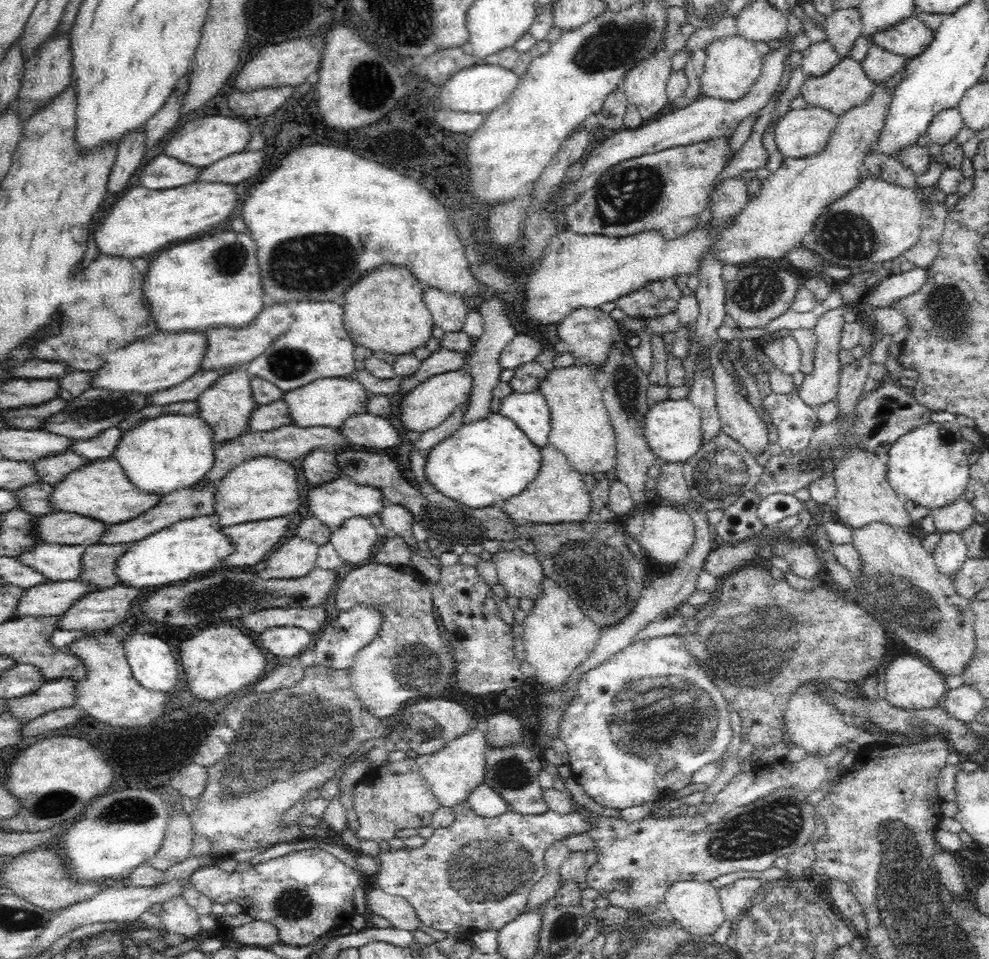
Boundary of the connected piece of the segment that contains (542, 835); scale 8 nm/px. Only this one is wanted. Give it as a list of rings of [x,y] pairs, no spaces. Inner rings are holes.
[[[467,802],[452,809],[455,815],[453,824],[436,829],[424,845],[381,850],[376,857],[380,870],[372,879],[373,885],[386,894],[405,898],[414,907],[422,926],[466,935],[479,930],[498,930],[524,913],[532,887],[549,872],[545,865],[546,849],[558,840],[566,840],[570,834],[590,832],[591,826],[577,813],[560,815],[548,810],[544,814],[524,816],[508,811],[496,818],[485,818],[477,816]]]

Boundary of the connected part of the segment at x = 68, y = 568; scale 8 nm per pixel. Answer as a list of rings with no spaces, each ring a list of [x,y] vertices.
[[[42,541],[16,555],[15,559],[37,570],[50,581],[76,581],[81,573],[80,557],[86,547]]]

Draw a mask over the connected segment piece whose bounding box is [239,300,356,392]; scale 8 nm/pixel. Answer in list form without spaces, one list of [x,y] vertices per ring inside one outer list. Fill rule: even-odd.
[[[312,300],[291,303],[294,324],[278,335],[261,356],[239,369],[252,377],[260,377],[284,392],[300,388],[321,378],[348,378],[355,369],[354,350],[356,343],[348,336],[343,325],[343,305],[338,301],[314,302]]]

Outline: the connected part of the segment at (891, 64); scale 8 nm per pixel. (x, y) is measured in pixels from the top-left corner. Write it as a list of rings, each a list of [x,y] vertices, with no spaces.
[[[870,45],[867,55],[861,60],[861,65],[870,80],[882,83],[902,70],[905,62],[908,64],[908,57],[888,52],[880,46]]]

